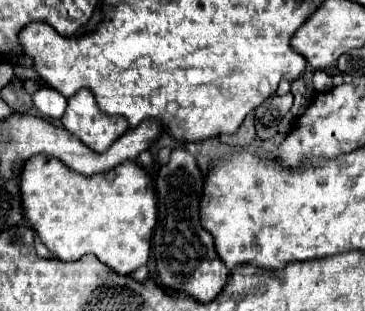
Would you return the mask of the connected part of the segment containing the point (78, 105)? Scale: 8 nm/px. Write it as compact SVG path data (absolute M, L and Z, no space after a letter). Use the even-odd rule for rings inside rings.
M84 89L70 97L62 125L96 153L104 153L128 129L124 117L102 115L92 93Z

